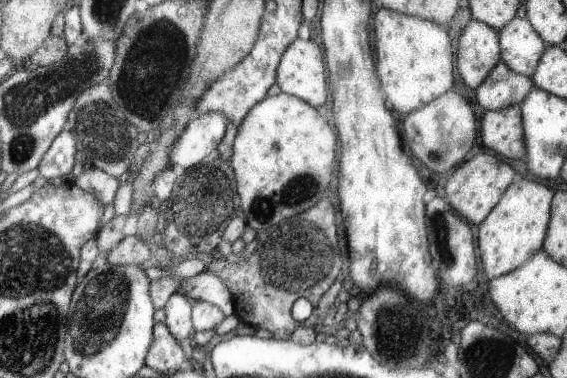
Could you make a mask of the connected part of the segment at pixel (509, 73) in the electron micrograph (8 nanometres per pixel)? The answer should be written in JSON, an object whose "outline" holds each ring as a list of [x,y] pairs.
{"outline":[[[499,62],[478,87],[475,98],[486,111],[497,111],[521,105],[534,88],[532,78],[516,74],[505,63]]]}

